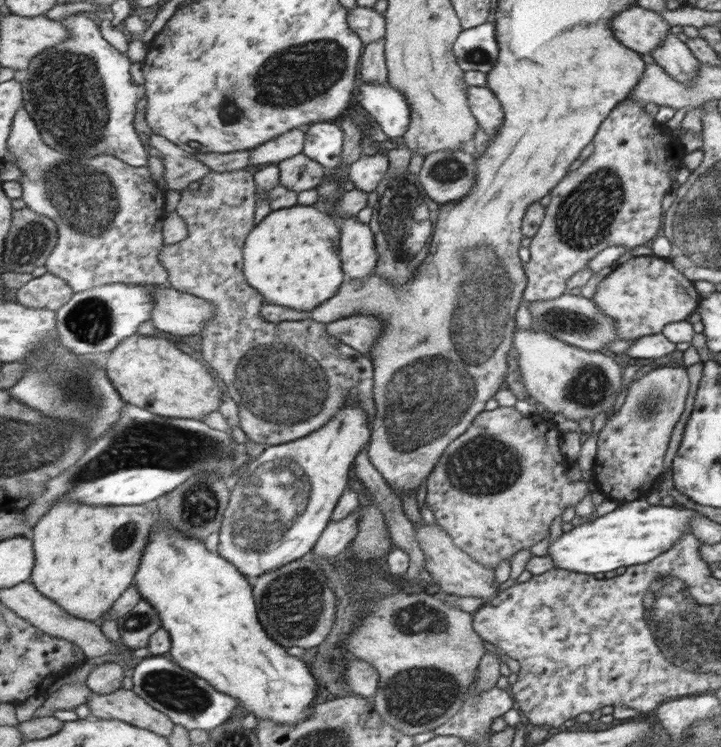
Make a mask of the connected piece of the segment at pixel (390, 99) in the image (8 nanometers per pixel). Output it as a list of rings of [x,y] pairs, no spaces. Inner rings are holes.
[[[372,82],[359,83],[359,104],[366,110],[375,122],[381,128],[381,132],[387,136],[388,139],[400,139],[408,128],[411,120],[411,107],[407,103],[407,99],[403,93],[397,88],[393,88],[391,84],[373,84]]]

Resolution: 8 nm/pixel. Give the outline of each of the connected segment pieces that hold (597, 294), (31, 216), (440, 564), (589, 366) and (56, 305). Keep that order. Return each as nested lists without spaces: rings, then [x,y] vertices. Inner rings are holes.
[[[634,256],[618,265],[596,286],[591,300],[605,316],[614,320],[617,339],[631,340],[659,334],[669,323],[685,321],[695,310],[699,296],[688,277],[671,268],[665,258]]]
[[[29,207],[13,211],[11,230],[5,239],[3,270],[7,272],[33,272],[40,266],[46,266],[47,259],[57,246],[60,237],[57,223],[48,216],[39,214]]]
[[[424,524],[415,526],[416,540],[419,541],[424,558],[424,568],[430,574],[437,588],[447,594],[457,596],[469,596],[477,598],[488,598],[497,593],[504,585],[498,584],[493,578],[493,568],[483,568],[475,562],[468,554],[459,550],[451,538],[436,524]]]
[[[539,328],[536,330],[517,329],[512,345],[514,350],[512,355],[516,358],[525,392],[536,403],[543,405],[545,410],[553,415],[562,414],[565,419],[576,422],[584,418],[592,420],[598,413],[607,415],[609,410],[613,410],[615,398],[617,398],[617,394],[621,394],[621,370],[611,358],[599,354],[599,351],[586,351],[565,344],[564,341],[560,341],[553,334]]]
[[[47,273],[34,278],[24,287],[14,291],[14,301],[27,308],[49,309],[58,311],[63,308],[75,295],[68,280]]]

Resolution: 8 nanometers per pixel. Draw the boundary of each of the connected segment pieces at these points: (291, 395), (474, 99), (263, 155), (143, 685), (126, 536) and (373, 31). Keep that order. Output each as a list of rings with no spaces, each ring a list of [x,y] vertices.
[[[243,169],[235,172],[215,172],[211,171],[202,179],[192,182],[188,188],[185,188],[181,193],[181,198],[177,202],[177,214],[183,218],[183,222],[188,226],[188,235],[185,240],[181,240],[177,244],[164,245],[160,252],[160,260],[163,260],[164,265],[169,271],[169,285],[173,288],[181,289],[183,292],[201,297],[208,300],[216,308],[216,316],[206,324],[202,332],[202,349],[203,358],[209,363],[209,368],[224,382],[228,388],[229,394],[237,402],[239,402],[239,410],[241,416],[242,431],[248,436],[250,440],[255,442],[267,444],[268,446],[282,445],[303,439],[305,436],[309,437],[317,432],[319,428],[323,428],[329,424],[331,420],[335,419],[340,414],[341,408],[345,408],[348,402],[355,402],[359,408],[365,411],[365,416],[369,418],[369,426],[371,420],[376,418],[375,400],[372,397],[373,381],[373,362],[365,357],[363,353],[357,352],[350,345],[346,345],[341,339],[331,336],[329,334],[327,325],[321,321],[313,318],[299,320],[299,321],[283,321],[271,322],[264,319],[262,315],[263,304],[265,298],[248,283],[248,279],[244,273],[244,242],[247,240],[249,233],[256,227],[256,190],[257,184],[255,181],[255,174],[247,172]]]
[[[486,86],[468,87],[468,104],[471,106],[472,115],[476,117],[476,123],[492,138],[500,130],[503,118],[500,101],[496,99],[492,89]]]
[[[308,125],[293,129],[284,135],[270,140],[260,147],[251,150],[251,165],[256,164],[279,164],[288,158],[293,158],[304,152],[306,141],[306,129]]]
[[[161,655],[143,658],[133,672],[134,691],[149,701],[153,708],[171,716],[172,721],[191,730],[211,731],[228,722],[240,702],[236,698],[219,692],[208,680],[201,678]]]
[[[61,499],[35,525],[32,540],[36,552],[36,566],[31,581],[47,598],[54,600],[73,616],[98,622],[134,583],[133,580],[136,580],[135,574],[139,570],[143,550],[147,548],[156,526],[155,514],[147,506],[91,506],[71,499]]]
[[[356,4],[349,11],[348,24],[365,45],[384,36],[384,16],[372,8]]]

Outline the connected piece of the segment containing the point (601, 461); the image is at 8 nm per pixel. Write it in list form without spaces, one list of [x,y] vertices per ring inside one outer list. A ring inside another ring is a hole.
[[[669,364],[651,369],[637,380],[629,382],[628,395],[613,416],[607,416],[605,424],[597,434],[595,461],[591,467],[595,484],[598,490],[608,499],[631,503],[633,498],[639,498],[641,492],[647,492],[655,478],[661,474],[661,462],[663,454],[669,444],[669,436],[673,432],[673,426],[679,422],[679,416],[683,414],[683,402],[687,394],[687,374],[683,368],[677,368]]]

